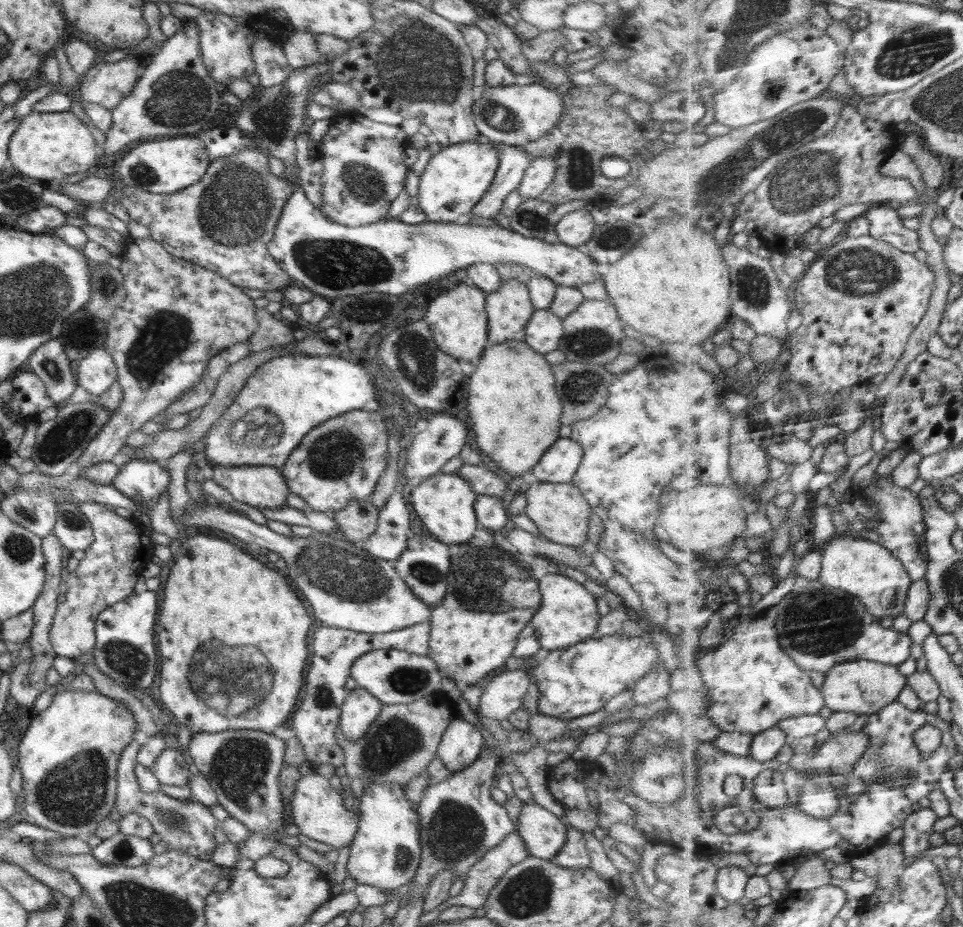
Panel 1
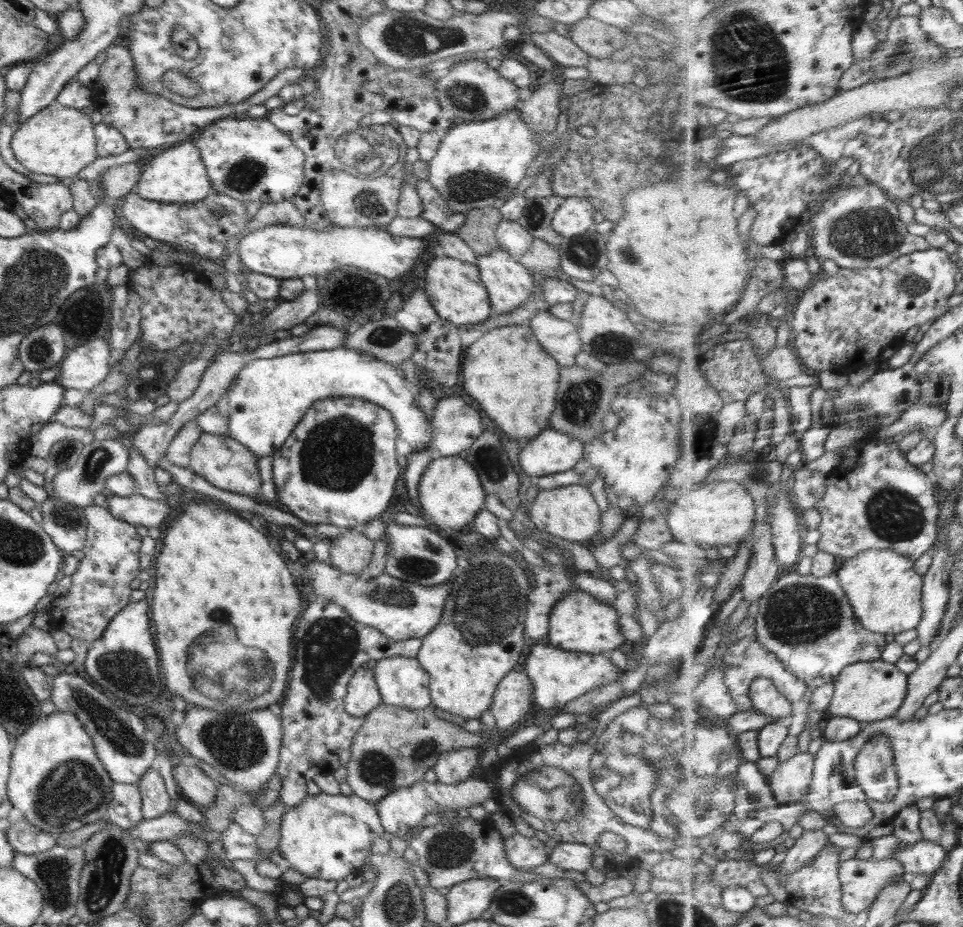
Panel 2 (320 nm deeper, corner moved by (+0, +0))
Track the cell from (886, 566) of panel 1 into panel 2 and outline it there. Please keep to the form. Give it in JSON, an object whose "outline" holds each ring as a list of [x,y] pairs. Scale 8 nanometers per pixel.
{"outline":[[[873,549],[841,563],[837,572],[860,623],[881,634],[900,634],[918,629],[925,614],[925,576],[916,569],[916,561],[894,550]]]}

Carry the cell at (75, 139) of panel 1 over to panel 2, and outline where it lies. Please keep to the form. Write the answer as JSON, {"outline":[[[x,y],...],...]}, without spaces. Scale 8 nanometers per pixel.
{"outline":[[[53,101],[19,124],[12,138],[16,160],[30,172],[58,178],[76,178],[82,168],[98,158],[94,125],[88,111],[62,106]]]}

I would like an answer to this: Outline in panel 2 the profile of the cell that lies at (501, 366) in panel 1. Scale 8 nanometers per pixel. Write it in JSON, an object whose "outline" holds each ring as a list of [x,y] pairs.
{"outline":[[[496,327],[464,349],[460,372],[466,392],[510,440],[524,444],[549,426],[549,416],[555,409],[560,366],[540,346],[530,327]]]}

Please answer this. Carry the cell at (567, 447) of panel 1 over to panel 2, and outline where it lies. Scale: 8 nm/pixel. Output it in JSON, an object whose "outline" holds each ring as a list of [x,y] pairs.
{"outline":[[[548,426],[523,444],[521,469],[534,479],[573,469],[583,458],[583,445],[581,440]]]}

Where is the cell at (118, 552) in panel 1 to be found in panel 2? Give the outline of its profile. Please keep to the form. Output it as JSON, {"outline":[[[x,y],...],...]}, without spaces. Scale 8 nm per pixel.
{"outline":[[[92,504],[83,510],[87,522],[85,546],[82,550],[85,556],[71,576],[70,587],[52,602],[50,626],[64,631],[72,638],[91,642],[102,637],[110,620],[130,602],[130,582],[141,571],[139,550],[142,540],[136,527],[113,518],[106,508]]]}

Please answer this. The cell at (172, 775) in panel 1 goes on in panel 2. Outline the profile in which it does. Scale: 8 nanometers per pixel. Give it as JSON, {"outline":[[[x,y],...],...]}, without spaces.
{"outline":[[[174,763],[173,777],[181,796],[186,800],[208,808],[215,803],[218,794],[216,781],[198,766]]]}

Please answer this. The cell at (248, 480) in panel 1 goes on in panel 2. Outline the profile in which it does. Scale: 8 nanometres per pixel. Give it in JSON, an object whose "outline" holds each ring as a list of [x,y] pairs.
{"outline":[[[202,433],[190,451],[189,468],[216,488],[250,498],[262,496],[262,479],[258,470],[257,456],[228,434]]]}

